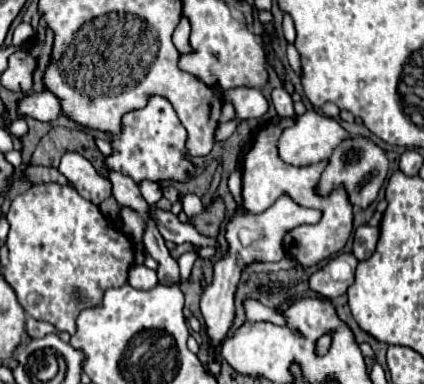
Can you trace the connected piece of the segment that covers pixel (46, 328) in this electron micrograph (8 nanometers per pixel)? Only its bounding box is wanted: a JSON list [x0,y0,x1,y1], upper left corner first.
[26,318,57,339]

